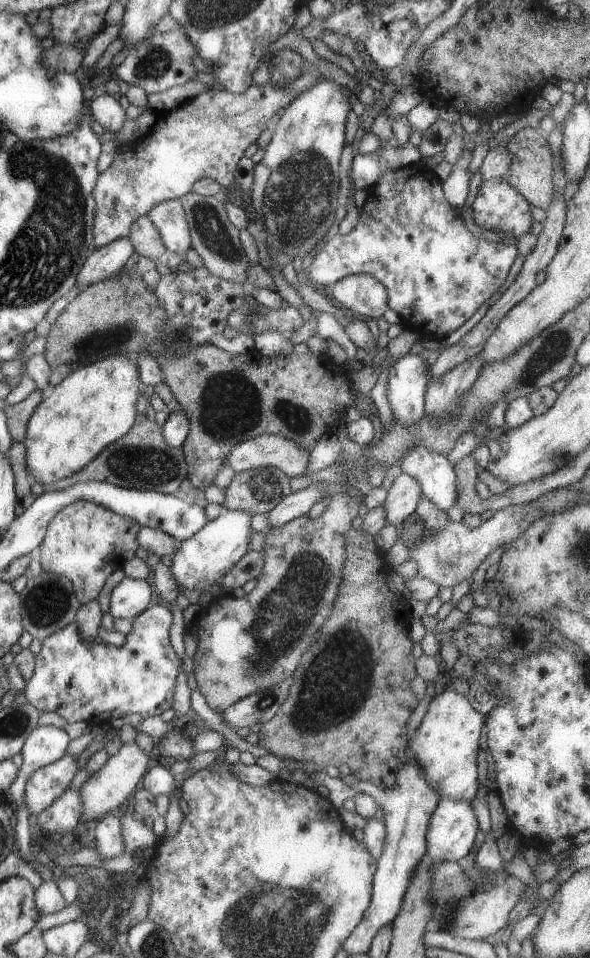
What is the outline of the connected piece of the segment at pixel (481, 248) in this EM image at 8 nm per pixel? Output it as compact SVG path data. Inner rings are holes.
M419 164L379 174L375 182L365 189L367 194L358 208L357 224L353 230L345 234L330 233L305 261L303 278L321 288L345 275L371 275L385 287L387 306L398 314L402 328L413 330L420 338L439 341L447 337L503 284L517 252L513 245L473 237L461 224L455 209L445 200L440 182L431 168Z

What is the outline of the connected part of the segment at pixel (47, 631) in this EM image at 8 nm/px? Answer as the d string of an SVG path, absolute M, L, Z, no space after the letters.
M41 570L40 574L26 581L26 585L19 593L21 606L21 620L26 639L37 638L42 641L45 637L61 630L66 624L74 621L80 602L76 599L72 589L72 582L65 577Z

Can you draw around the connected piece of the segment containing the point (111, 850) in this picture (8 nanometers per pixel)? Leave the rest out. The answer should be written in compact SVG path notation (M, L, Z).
M115 813L103 815L93 830L94 850L103 860L121 856L124 852L123 839L120 833L120 819Z

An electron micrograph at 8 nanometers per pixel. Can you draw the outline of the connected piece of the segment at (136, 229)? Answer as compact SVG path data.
M141 215L133 221L127 237L131 241L134 252L150 261L159 261L167 254L156 226L147 215Z

